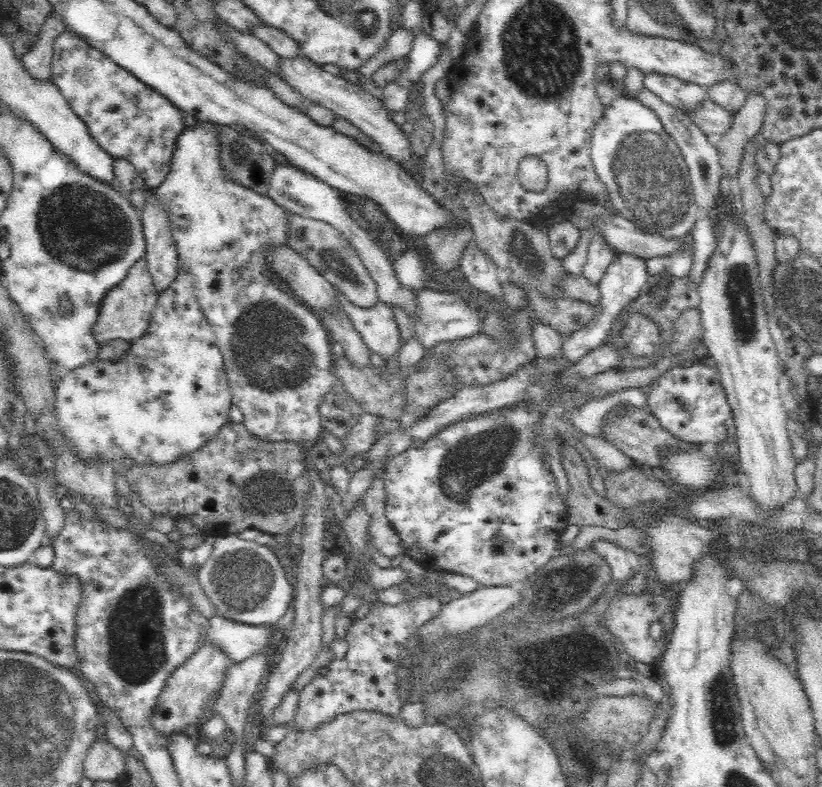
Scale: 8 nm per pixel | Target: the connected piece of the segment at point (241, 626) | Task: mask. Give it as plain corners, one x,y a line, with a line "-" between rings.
216,615
210,622
211,630
206,632
204,640
222,647
224,654
230,657
228,666
252,658
254,652
258,654
262,648
268,647
276,632
274,625
252,626

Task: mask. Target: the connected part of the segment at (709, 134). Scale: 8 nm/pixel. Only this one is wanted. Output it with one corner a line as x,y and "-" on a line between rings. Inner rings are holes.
707,96
697,109
684,113
687,113
690,120
704,132
708,141
715,147
724,134
730,130
734,116
718,104
714,104

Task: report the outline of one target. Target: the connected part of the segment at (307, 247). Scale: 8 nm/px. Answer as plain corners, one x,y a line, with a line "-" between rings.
287,211
287,235
287,244
296,252
303,254
313,268
350,302
356,306
368,308
380,301
377,295
377,284
364,266
360,255
331,224

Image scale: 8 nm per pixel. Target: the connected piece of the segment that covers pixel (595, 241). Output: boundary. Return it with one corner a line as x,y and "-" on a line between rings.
596,233
591,238
587,251
587,261
583,266
582,274
591,283
594,283
595,285
598,284
616,255
616,252
612,250
611,246
603,239
603,237

